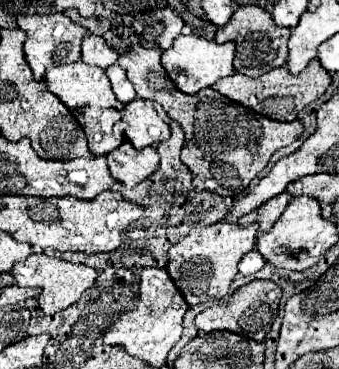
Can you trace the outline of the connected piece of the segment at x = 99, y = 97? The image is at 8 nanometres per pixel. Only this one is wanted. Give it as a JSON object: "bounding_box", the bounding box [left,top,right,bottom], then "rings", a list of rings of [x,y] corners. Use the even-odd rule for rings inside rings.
{"bounding_box":[45,61,125,155],"rings":[[[75,61],[69,65],[57,65],[57,67],[49,67],[45,71],[45,83],[47,83],[47,91],[57,95],[57,99],[73,113],[73,117],[79,121],[79,125],[83,127],[87,141],[89,141],[89,151],[93,155],[107,155],[109,151],[117,149],[123,143],[123,137],[111,137],[105,135],[101,125],[99,125],[99,115],[103,113],[103,109],[113,107],[113,109],[123,109],[125,105],[119,103],[111,91],[111,83],[105,75],[103,69],[99,69],[97,65],[87,65],[83,61]]]}

